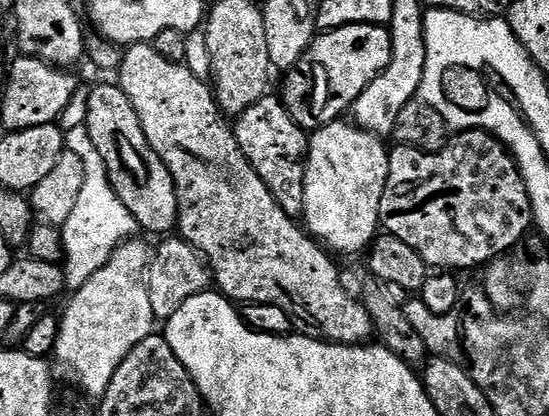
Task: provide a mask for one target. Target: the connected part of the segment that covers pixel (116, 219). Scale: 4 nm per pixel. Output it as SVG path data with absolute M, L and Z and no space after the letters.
M88 126L68 128L65 145L82 158L86 169L86 181L83 183L78 204L63 226L63 235L67 240L67 254L63 259L67 268L67 283L70 288L76 289L95 277L95 273L99 273L99 269L107 265L118 247L138 234L139 228L131 209L123 205L116 189L109 184L109 174L99 157L99 149L95 149L95 141L91 141Z

